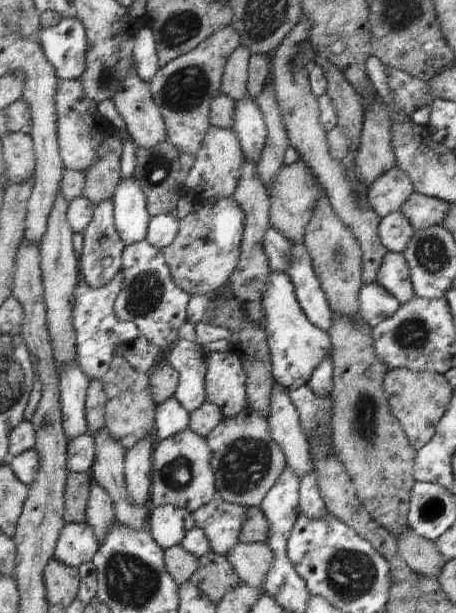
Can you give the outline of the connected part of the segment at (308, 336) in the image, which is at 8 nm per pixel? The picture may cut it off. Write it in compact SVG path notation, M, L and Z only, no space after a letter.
M269 269L267 289L262 298L263 315L265 315L265 333L267 347L272 359L272 377L276 384L283 387L299 388L308 384L313 371L319 363L330 355L331 339L327 332L309 322L296 299L296 290L290 277Z

